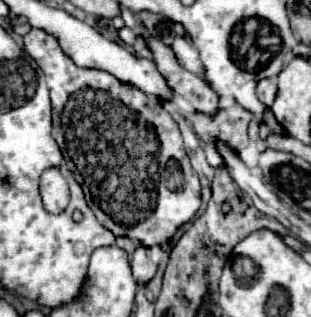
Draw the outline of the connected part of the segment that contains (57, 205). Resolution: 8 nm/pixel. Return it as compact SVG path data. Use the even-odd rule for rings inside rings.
M47 169L41 175L41 197L49 213L61 213L69 203L69 185L59 169Z

